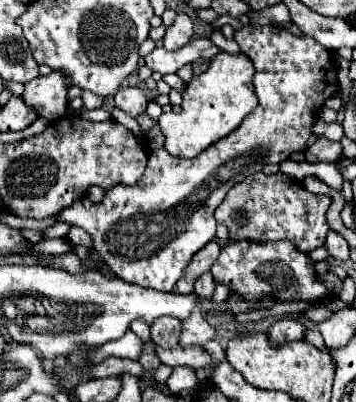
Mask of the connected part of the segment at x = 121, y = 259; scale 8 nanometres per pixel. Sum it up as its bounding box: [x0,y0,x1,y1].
[53,26,337,292]

